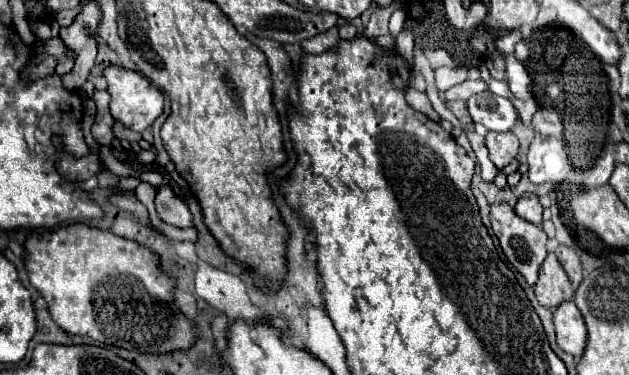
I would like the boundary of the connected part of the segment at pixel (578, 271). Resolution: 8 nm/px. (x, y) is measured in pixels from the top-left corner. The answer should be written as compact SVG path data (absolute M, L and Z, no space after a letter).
M558 245L554 253L558 255L560 265L562 265L564 271L568 273L568 277L570 277L570 281L572 281L572 287L576 289L576 287L580 285L580 281L582 281L582 263L580 263L580 257L578 257L576 251L574 251L572 247L568 247L568 245Z

